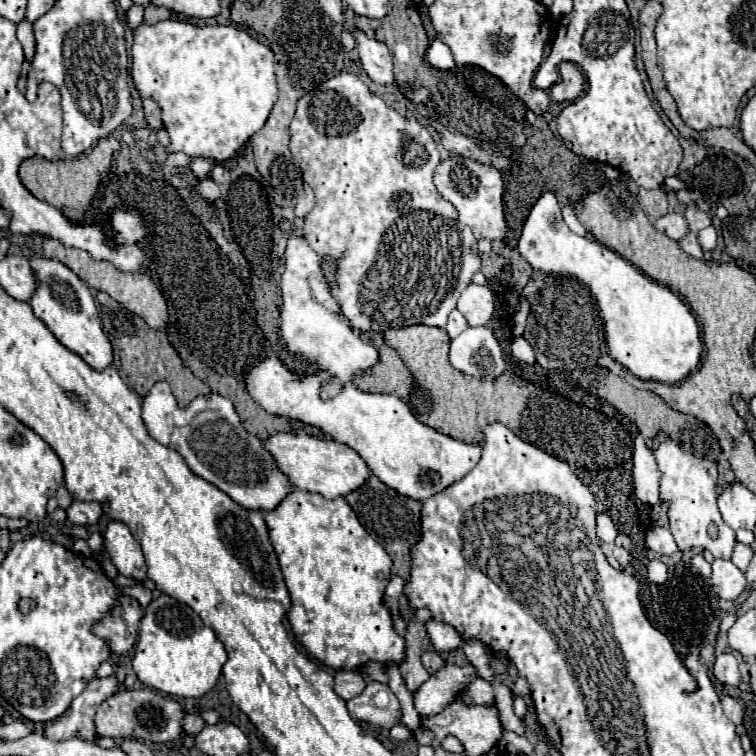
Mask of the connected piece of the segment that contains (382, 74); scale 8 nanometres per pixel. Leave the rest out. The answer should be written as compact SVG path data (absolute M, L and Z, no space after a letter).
M352 29L350 33L356 39L358 57L362 61L364 71L368 73L368 77L380 85L392 85L394 73L392 73L392 55L390 55L388 47L384 43L368 37L360 29Z

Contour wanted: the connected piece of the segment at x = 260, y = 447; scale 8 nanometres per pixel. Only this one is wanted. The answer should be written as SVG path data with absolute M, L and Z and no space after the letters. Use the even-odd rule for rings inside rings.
M158 381L142 401L142 419L156 441L174 447L198 477L222 489L244 509L272 511L294 489L264 443L242 427L232 401L222 395L208 393L180 409L168 383Z

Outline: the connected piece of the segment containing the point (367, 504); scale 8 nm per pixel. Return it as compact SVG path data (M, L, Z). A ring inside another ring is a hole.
M370 475L370 479L360 489L346 495L346 501L350 503L354 513L358 513L358 519L366 527L366 531L374 533L376 541L384 545L384 549L392 557L394 561L392 573L396 573L398 577L404 579L404 583L408 583L410 581L410 553L422 537L422 529L420 529L422 503L402 497L400 493L384 485L376 475Z

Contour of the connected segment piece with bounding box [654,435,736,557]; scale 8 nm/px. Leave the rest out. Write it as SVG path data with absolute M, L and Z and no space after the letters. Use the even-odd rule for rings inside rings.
M660 435L660 445L654 451L658 467L662 471L662 485L660 485L660 495L666 499L668 505L668 517L670 517L670 529L672 535L678 543L678 549L686 551L690 547L704 547L708 549L714 557L730 557L732 547L736 541L734 529L730 529L718 511L716 505L716 465L698 459L692 453L684 453L674 441L668 439L668 435ZM708 523L718 525L718 537L712 541L706 533Z

